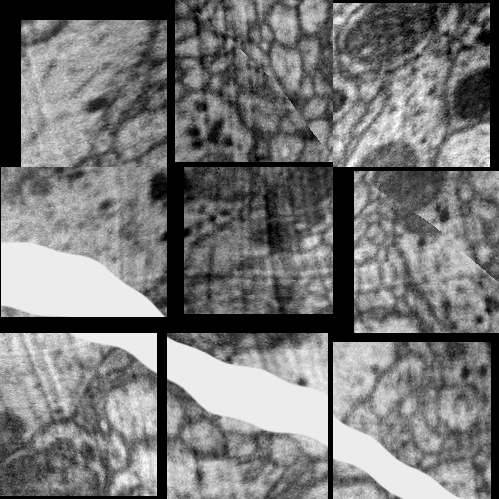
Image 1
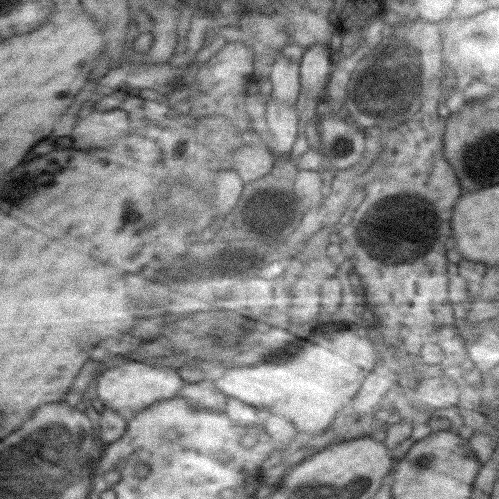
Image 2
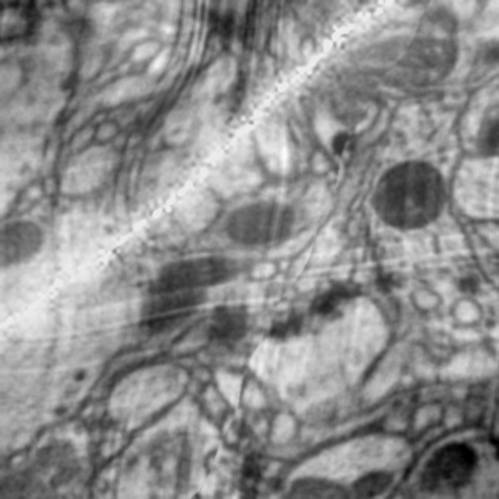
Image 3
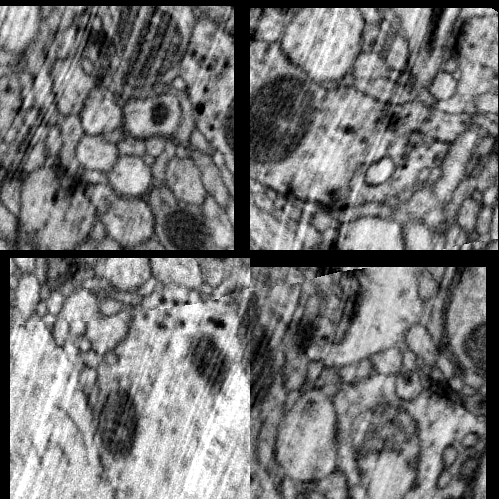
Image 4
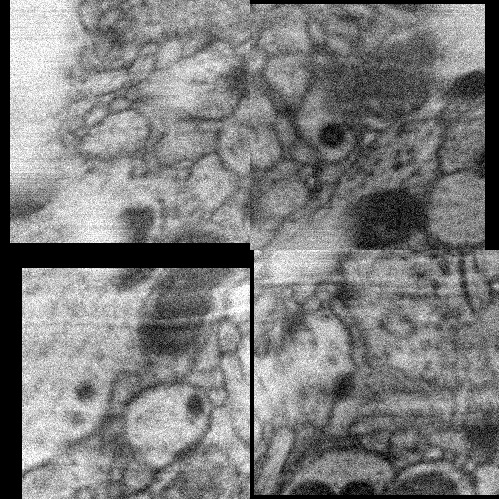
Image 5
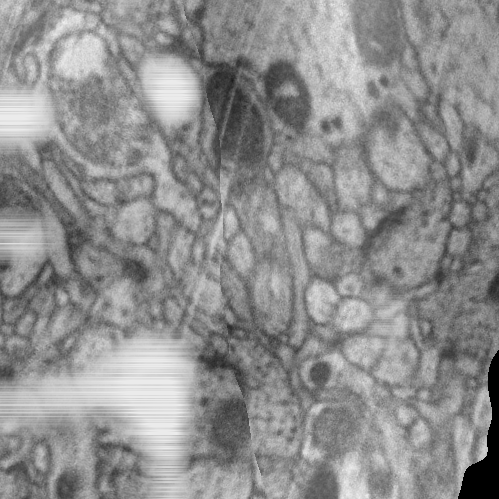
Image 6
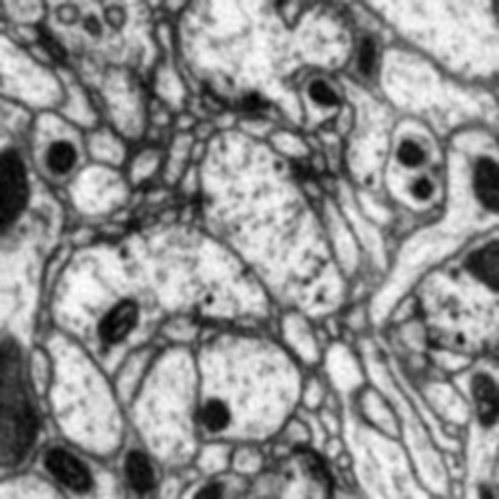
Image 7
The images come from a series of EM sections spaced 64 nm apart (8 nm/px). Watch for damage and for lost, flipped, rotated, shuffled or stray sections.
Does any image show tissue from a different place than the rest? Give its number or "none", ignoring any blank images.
7

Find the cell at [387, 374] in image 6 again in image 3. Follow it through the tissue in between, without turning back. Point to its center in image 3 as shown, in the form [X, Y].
[286, 37]

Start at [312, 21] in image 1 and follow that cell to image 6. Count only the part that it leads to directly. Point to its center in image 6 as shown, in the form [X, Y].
[361, 350]

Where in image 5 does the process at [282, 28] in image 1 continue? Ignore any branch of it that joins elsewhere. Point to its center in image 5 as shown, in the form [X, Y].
[257, 108]

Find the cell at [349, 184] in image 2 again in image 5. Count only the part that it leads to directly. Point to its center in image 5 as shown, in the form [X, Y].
[292, 225]

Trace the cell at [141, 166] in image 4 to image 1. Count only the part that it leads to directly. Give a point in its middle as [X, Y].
[288, 65]

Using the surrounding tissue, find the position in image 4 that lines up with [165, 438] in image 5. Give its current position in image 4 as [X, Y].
[314, 450]

